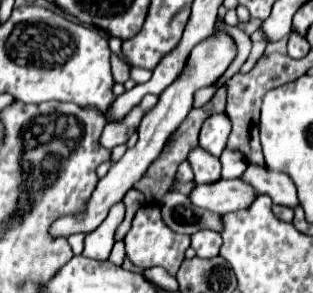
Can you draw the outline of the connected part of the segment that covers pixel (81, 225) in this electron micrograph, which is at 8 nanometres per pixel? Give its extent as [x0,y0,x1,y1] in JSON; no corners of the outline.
[52,30,238,236]

